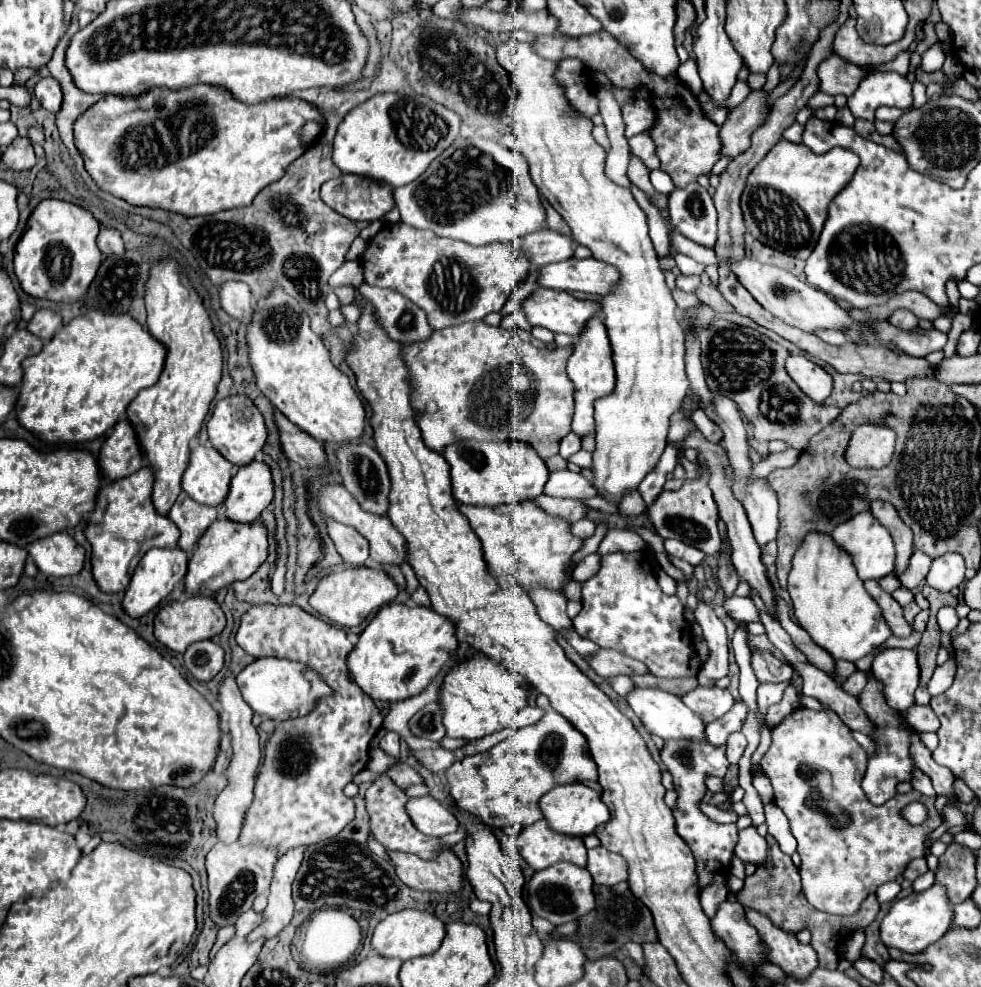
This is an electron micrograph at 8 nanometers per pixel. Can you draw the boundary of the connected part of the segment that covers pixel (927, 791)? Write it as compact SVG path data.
M913 767L913 771L911 771L911 785L913 785L913 789L917 789L917 791L921 791L923 795L935 795L935 789L933 789L933 785L931 785L931 779L921 771L921 769L917 769L917 767Z

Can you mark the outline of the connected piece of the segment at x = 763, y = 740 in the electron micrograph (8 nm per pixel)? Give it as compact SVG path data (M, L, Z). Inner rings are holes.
M766 726L761 732L760 743L751 757L751 764L755 766L760 763L772 742L771 730Z

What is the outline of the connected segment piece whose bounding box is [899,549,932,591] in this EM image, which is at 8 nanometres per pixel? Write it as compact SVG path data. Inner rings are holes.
M913 551L913 557L909 561L909 569L899 577L901 579L901 585L907 587L907 589L917 589L927 577L929 573L929 567L931 567L932 559L929 559L925 553L921 551ZM909 577L909 579L907 579Z

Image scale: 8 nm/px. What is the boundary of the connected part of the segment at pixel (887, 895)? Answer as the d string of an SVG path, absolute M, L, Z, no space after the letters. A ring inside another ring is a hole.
M897 881L881 885L881 887L875 891L879 905L883 905L883 903L893 903L893 901L895 901L895 897L899 895L899 891L901 891L901 885L899 885Z

